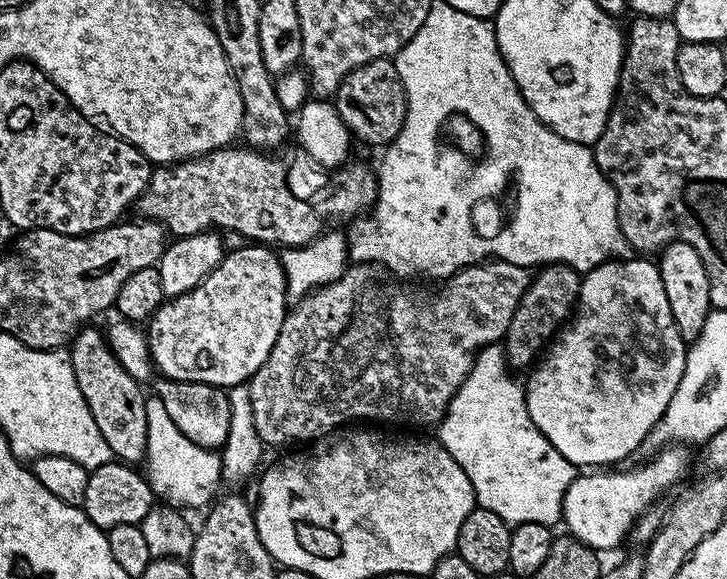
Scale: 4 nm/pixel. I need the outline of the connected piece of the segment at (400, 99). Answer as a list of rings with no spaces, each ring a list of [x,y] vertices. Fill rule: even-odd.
[[[391,59],[366,62],[366,66],[358,66],[358,70],[350,70],[350,74],[346,74],[346,78],[336,92],[334,103],[336,113],[340,115],[342,122],[348,127],[348,131],[359,143],[361,140],[364,144],[380,144],[379,146],[387,146],[392,143],[394,138],[398,138],[408,109],[404,83]]]

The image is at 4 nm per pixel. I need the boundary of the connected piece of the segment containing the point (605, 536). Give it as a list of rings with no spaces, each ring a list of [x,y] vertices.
[[[668,446],[657,451],[651,457],[649,464],[644,464],[641,468],[636,468],[633,472],[616,472],[620,470],[610,470],[608,474],[580,474],[570,484],[564,492],[563,498],[563,523],[567,524],[567,531],[582,543],[588,545],[597,552],[604,552],[616,547],[626,540],[632,531],[632,525],[647,508],[653,507],[656,500],[675,480],[680,480],[684,476],[684,471],[688,468],[689,449],[684,446]]]

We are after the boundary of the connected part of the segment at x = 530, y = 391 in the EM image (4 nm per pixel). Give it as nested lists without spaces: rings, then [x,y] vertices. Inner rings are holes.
[[[617,258],[583,273],[574,315],[527,373],[526,410],[550,446],[570,463],[616,466],[619,460],[626,459],[643,445],[666,406],[670,406],[670,398],[674,398],[674,390],[682,382],[687,357],[682,334],[674,326],[674,314],[662,287],[659,267],[648,258]]]

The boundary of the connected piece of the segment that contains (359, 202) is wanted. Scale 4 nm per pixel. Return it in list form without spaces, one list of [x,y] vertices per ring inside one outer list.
[[[247,146],[236,147],[219,148],[205,156],[194,156],[191,160],[153,167],[148,186],[138,201],[139,215],[145,220],[154,220],[161,224],[176,238],[223,230],[225,233],[237,232],[248,239],[245,241],[259,242],[264,246],[280,244],[279,246],[284,248],[297,248],[300,244],[308,244],[321,235],[325,231],[324,223],[327,220],[355,221],[376,203],[378,176],[373,169],[371,172],[364,164],[353,163],[345,167],[342,174],[320,174],[324,176],[318,177],[317,180],[312,176],[304,176],[300,184],[295,184],[295,174],[288,169],[287,162],[279,160],[276,154]]]

